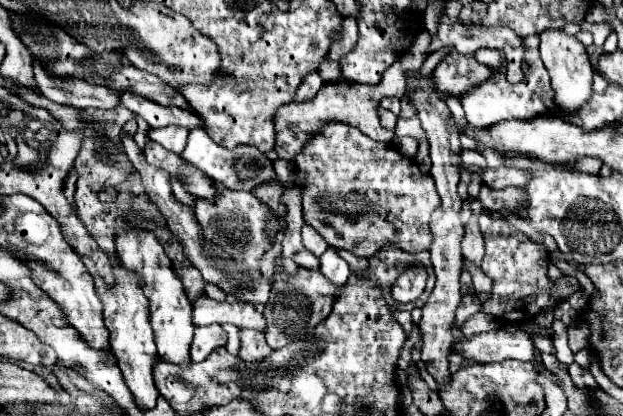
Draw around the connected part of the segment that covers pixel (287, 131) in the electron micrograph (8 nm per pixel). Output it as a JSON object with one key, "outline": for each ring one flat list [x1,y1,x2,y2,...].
{"outline":[[418,37,418,41,414,41,414,49,410,53,406,53,406,57,402,57,402,61,396,61,390,69,386,69,382,81,378,85,358,85,358,83,350,83,350,81,340,81,340,83,326,83,314,99,304,101,304,103,288,103,282,105,278,109,278,113,274,115,274,131,276,131,276,153,280,159,294,159,302,145,306,143,306,137,310,137,310,133,314,133,314,129,318,129,318,125,322,125,322,121,346,121,348,125,354,125,356,129,360,129,366,137,374,139,374,141,392,141,394,133,386,131,380,125,380,115,378,115,378,101,382,97,388,95,404,95,406,91,406,73,408,71,418,71,426,59,426,37]]}

